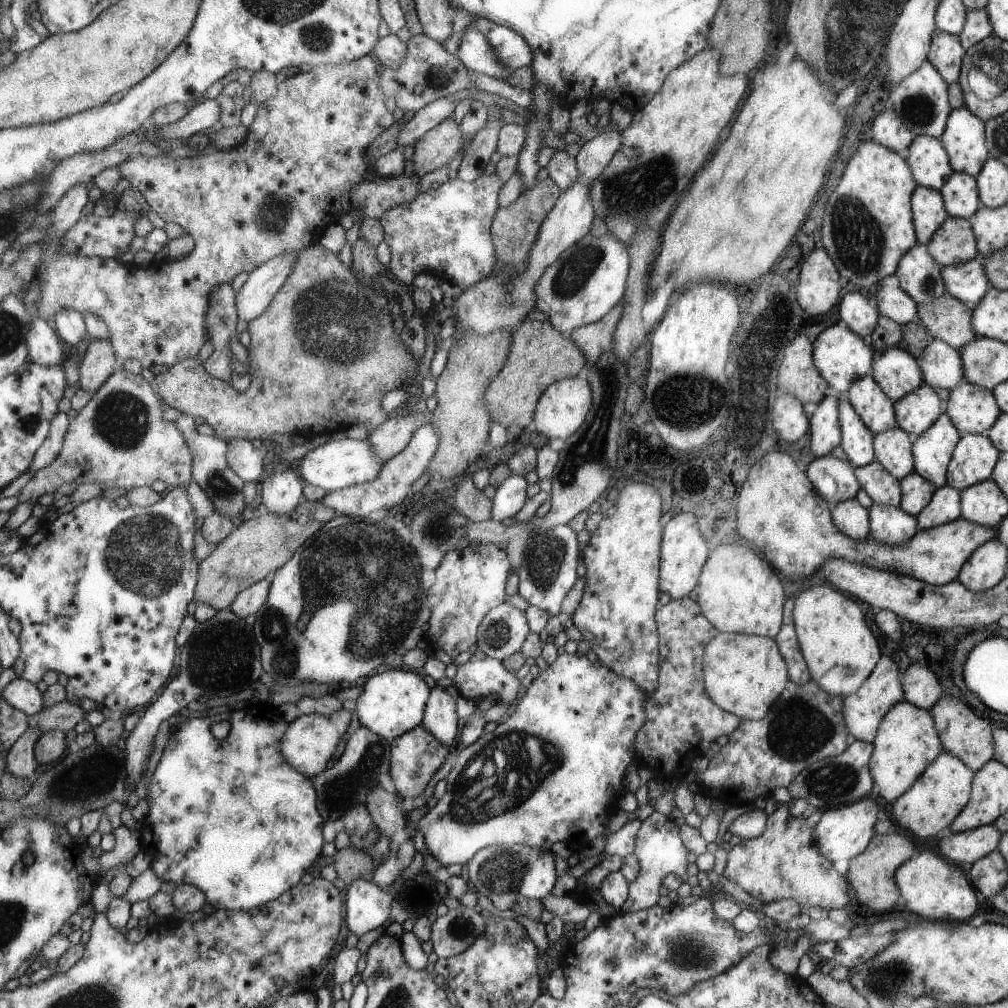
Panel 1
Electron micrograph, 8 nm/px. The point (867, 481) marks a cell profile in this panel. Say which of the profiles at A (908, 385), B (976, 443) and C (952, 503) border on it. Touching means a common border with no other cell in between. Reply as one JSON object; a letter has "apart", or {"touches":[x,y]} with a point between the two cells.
{"A":"apart","B":"apart","C":"apart"}

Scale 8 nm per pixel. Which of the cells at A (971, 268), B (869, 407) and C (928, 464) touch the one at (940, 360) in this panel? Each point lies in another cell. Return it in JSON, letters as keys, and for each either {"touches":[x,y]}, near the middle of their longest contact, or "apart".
{"A":"apart","B":"apart","C":"apart"}

